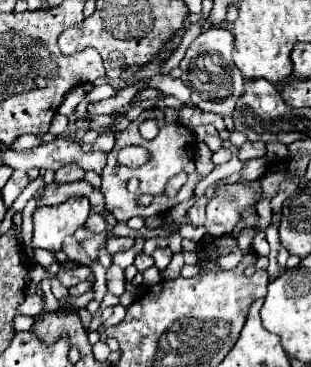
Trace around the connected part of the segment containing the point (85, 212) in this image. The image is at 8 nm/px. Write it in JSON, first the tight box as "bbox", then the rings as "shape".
{"bbox":[32,199,90,251],"shape":[[[68,199],[56,207],[38,207],[32,213],[34,221],[34,247],[60,251],[62,239],[74,235],[90,215],[88,199]]]}

